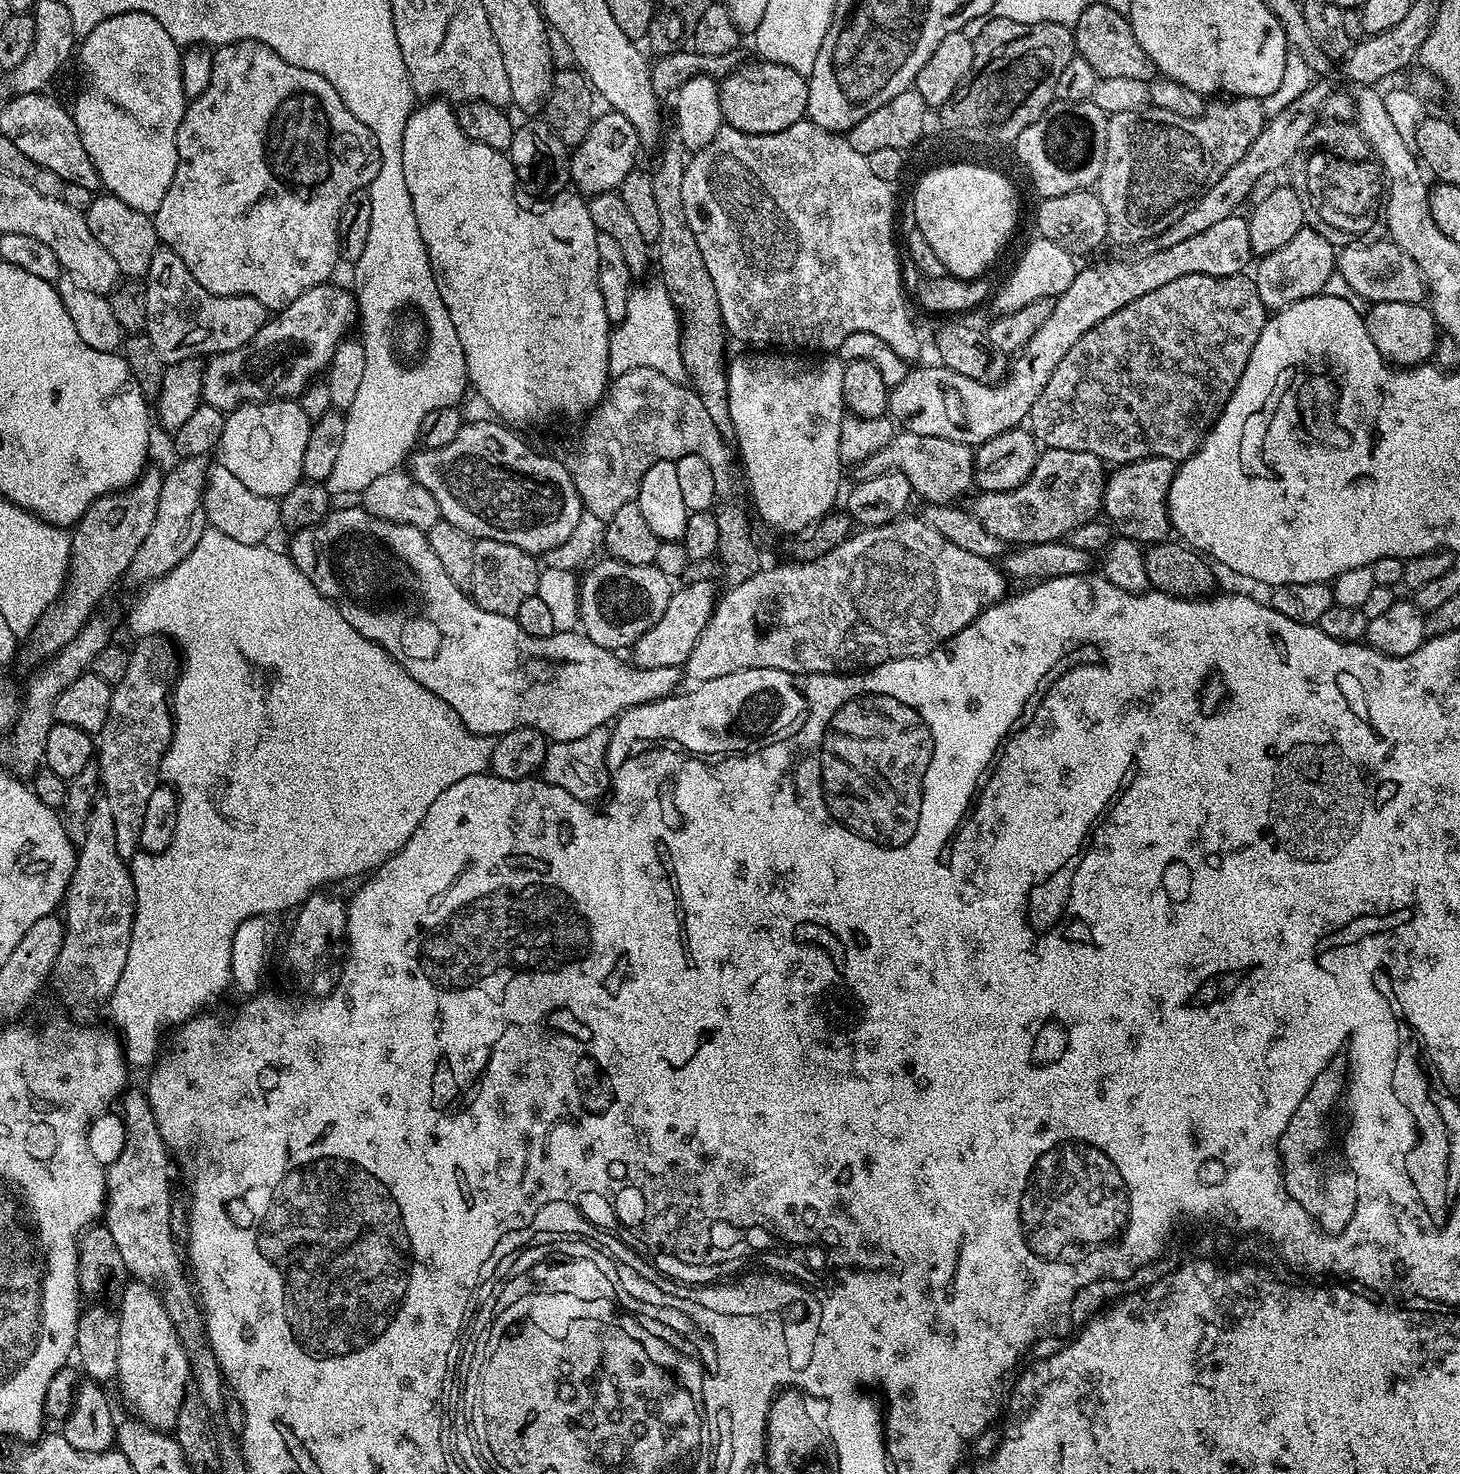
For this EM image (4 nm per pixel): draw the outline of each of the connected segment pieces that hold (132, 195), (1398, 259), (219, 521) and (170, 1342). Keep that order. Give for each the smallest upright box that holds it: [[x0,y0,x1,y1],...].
[[70,12,186,214],[1336,238,1425,304],[204,466,281,544],[118,1282,190,1430]]

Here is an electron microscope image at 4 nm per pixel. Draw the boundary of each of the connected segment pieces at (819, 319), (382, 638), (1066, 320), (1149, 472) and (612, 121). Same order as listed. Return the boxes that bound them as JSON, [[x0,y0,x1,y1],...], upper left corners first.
[[682,119,920,362],[290,506,682,742],[888,214,1254,446],[1103,458,1174,546],[568,110,642,198]]

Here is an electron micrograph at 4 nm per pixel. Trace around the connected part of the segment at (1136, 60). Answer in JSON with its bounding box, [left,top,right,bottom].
[1074,3,1158,82]

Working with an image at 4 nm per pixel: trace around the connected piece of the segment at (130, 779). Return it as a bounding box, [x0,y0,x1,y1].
[98,635,178,862]

